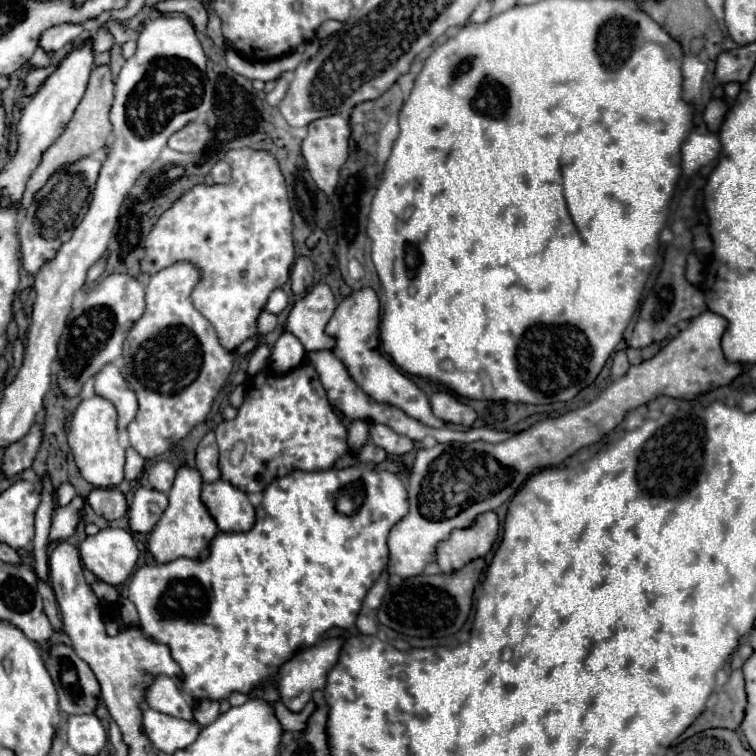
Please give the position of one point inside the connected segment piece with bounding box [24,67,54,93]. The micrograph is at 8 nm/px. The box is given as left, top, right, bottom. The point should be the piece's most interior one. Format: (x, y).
(34, 80)

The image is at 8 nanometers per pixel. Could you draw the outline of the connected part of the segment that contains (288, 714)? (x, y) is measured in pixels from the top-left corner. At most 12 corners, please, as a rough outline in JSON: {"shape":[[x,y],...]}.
{"shape":[[280,701],[270,703],[284,731],[300,733],[316,707],[310,701],[300,713]]}

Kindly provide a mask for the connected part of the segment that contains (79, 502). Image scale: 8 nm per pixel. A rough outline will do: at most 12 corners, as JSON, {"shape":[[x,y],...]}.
{"shape":[[84,499],[54,511],[50,541],[74,535]]}

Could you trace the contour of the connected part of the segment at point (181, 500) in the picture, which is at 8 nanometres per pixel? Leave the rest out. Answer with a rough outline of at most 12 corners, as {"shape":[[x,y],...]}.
{"shape":[[196,467],[178,469],[152,529],[158,563],[206,557],[218,525]]}

